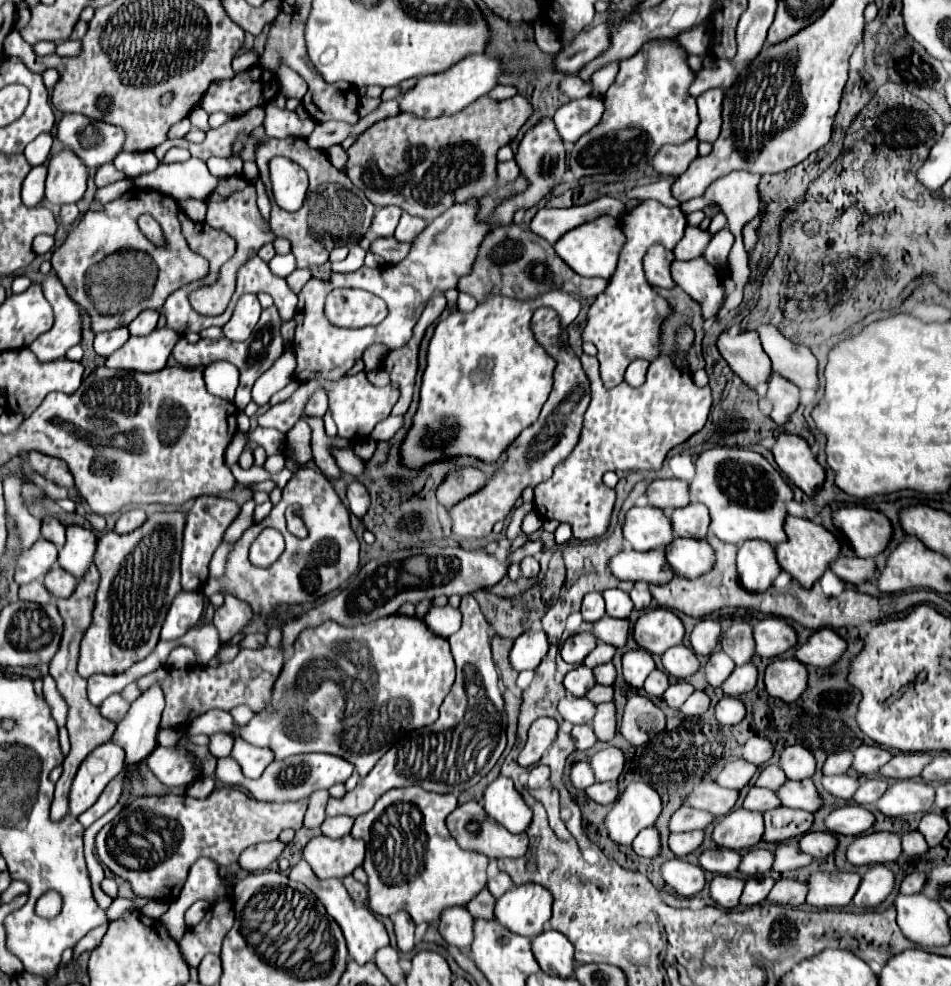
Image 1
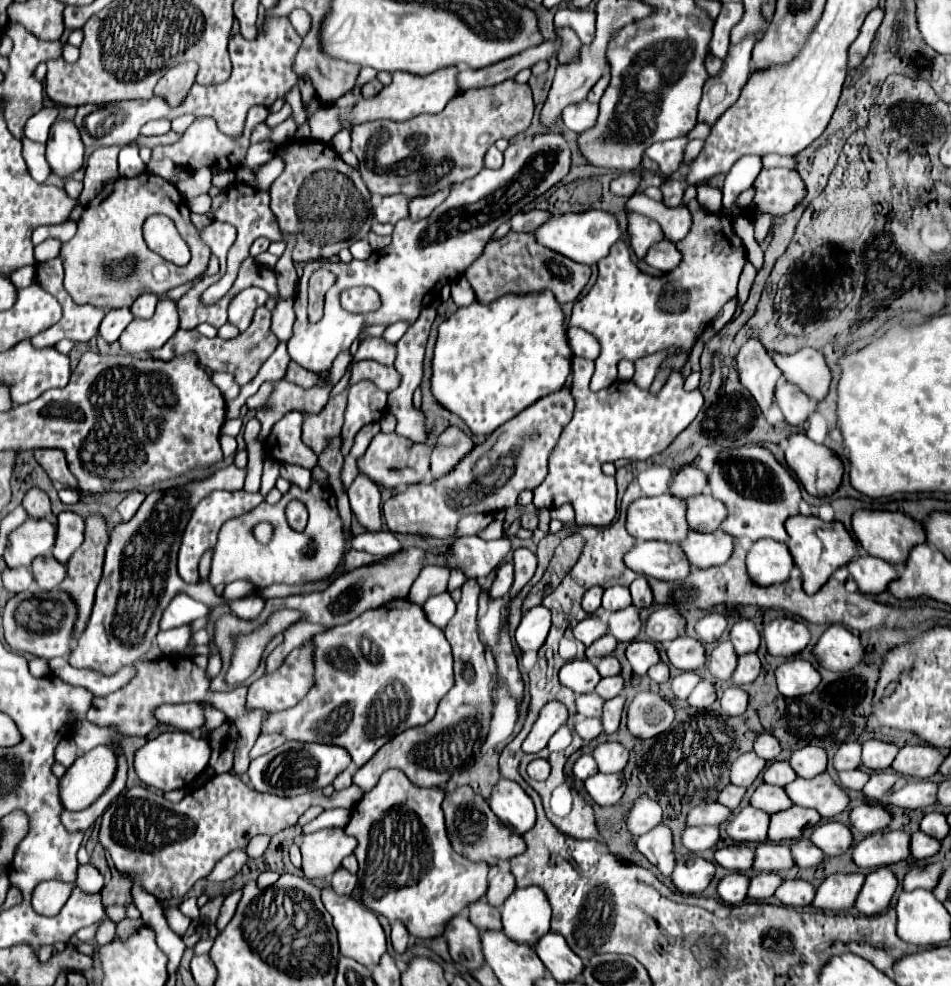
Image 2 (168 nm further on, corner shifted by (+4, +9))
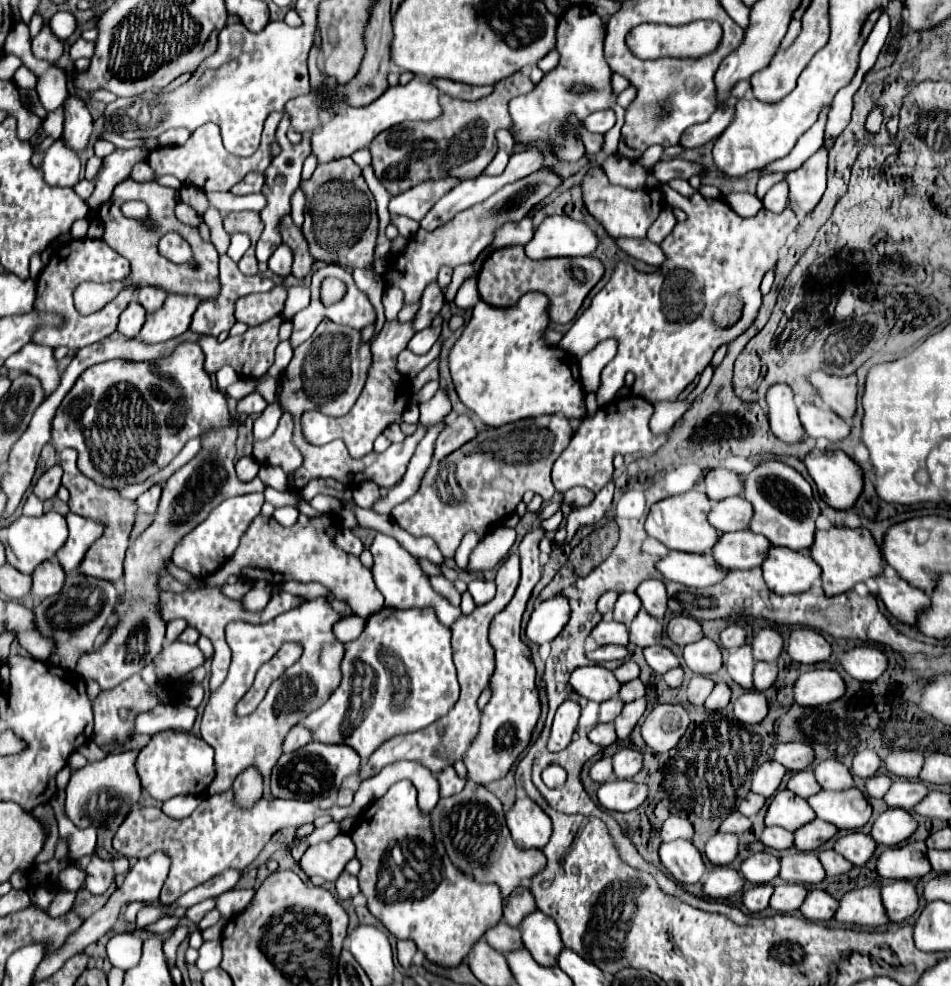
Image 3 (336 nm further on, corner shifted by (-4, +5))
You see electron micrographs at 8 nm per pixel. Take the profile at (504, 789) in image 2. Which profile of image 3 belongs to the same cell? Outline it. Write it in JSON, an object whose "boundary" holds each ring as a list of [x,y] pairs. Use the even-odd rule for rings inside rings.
{"boundary":[[[529,797],[517,799],[505,817],[513,841],[521,849],[543,849],[553,833],[551,819]]]}

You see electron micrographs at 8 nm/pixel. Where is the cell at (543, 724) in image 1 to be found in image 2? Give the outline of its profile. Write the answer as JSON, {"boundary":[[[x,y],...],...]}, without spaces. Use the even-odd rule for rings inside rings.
{"boundary":[[[549,701],[541,709],[541,713],[539,713],[539,717],[537,717],[531,733],[523,741],[523,751],[525,753],[539,753],[547,745],[547,741],[551,739],[551,735],[565,721],[567,721],[567,709],[565,709],[565,705],[561,705],[557,701]]]}

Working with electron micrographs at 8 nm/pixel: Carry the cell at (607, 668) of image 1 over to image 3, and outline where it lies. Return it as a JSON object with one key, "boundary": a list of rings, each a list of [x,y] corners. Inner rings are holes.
{"boundary":[[[627,659],[627,661],[623,661],[623,665],[617,667],[613,673],[615,673],[615,677],[619,679],[619,683],[629,683],[629,681],[633,681],[633,679],[639,677],[639,665],[637,665],[635,661]]]}

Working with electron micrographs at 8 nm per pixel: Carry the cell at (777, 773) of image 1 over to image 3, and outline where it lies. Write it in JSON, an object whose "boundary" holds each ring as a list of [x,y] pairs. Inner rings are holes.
{"boundary":[[[805,769],[805,771],[797,771],[797,773],[791,775],[791,779],[787,783],[787,789],[791,789],[795,795],[799,795],[803,799],[809,799],[811,795],[821,791],[821,785],[817,783],[813,771]]]}

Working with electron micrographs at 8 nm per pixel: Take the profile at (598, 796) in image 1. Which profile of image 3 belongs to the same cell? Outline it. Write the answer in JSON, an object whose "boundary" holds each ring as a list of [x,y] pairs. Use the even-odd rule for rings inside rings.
{"boundary":[[[611,779],[603,783],[597,791],[597,799],[601,807],[605,807],[607,811],[633,811],[641,807],[647,795],[649,795],[647,785],[623,779]]]}

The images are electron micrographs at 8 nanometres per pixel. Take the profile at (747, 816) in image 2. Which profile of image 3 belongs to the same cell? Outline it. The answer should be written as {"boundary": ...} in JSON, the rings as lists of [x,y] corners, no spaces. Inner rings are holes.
{"boundary":[[[765,827],[761,833],[761,843],[773,849],[791,849],[793,847],[793,833],[781,827]]]}

